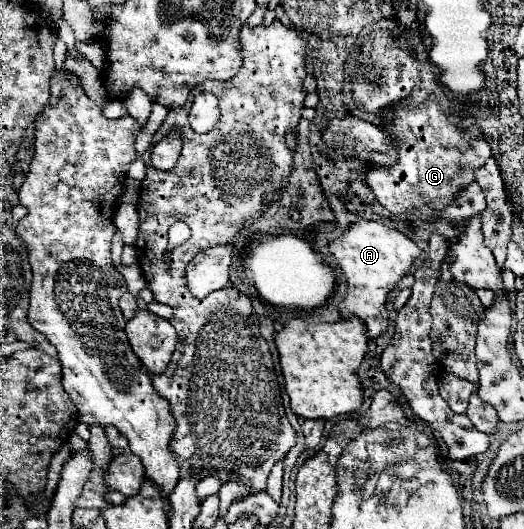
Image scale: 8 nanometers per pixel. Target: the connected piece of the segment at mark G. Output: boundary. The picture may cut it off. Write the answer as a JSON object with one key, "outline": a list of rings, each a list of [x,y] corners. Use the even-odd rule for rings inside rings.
{"outline":[[[431,97],[425,107],[411,107],[411,109],[399,107],[399,109],[395,109],[393,121],[389,121],[387,127],[391,127],[399,133],[399,141],[395,143],[399,149],[399,161],[393,167],[373,167],[367,173],[369,187],[373,189],[379,203],[387,211],[409,213],[409,215],[419,217],[421,221],[437,223],[441,211],[445,209],[443,205],[451,203],[453,195],[457,195],[457,191],[463,191],[465,187],[469,187],[469,183],[475,181],[475,169],[485,165],[485,161],[491,157],[491,149],[489,149],[487,141],[483,139],[479,129],[469,129],[469,133],[465,133],[465,131],[459,131],[453,123],[449,123],[447,117],[439,111],[435,97]],[[425,205],[429,205],[433,209],[433,213],[421,213],[421,209]]]}

